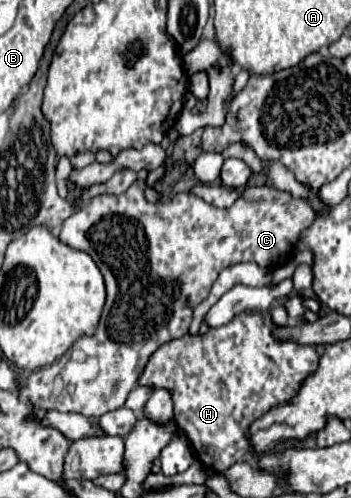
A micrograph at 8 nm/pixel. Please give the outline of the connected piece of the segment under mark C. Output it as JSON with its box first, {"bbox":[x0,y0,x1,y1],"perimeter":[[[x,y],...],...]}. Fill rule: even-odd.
{"bbox":[19,180,315,418],"perimeter":[[[137,180],[119,196],[95,196],[61,226],[61,242],[71,248],[81,248],[99,266],[107,286],[107,302],[95,336],[79,338],[51,366],[33,372],[21,384],[19,394],[29,398],[39,410],[77,412],[87,418],[99,418],[105,412],[121,408],[151,354],[165,342],[185,336],[195,306],[209,296],[211,284],[223,268],[239,262],[255,262],[261,268],[275,268],[295,250],[301,230],[307,230],[315,220],[315,210],[307,198],[297,198],[271,186],[255,184],[243,188],[241,198],[229,208],[215,208],[191,192],[179,192],[163,204],[151,204],[145,200],[143,188],[145,182]]]}

